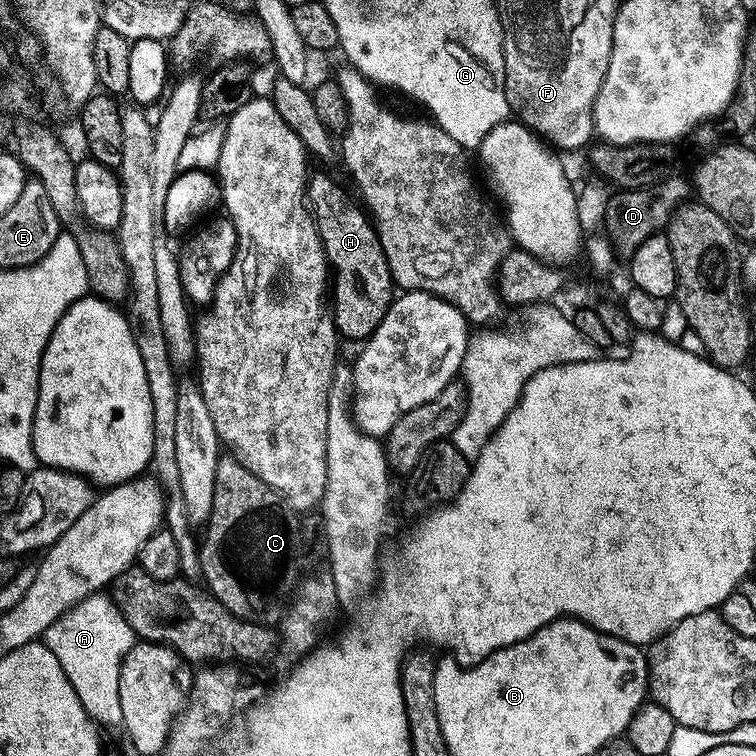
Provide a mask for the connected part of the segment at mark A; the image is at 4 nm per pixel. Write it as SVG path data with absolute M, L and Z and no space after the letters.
M93 594L87 600L78 602L51 624L44 632L42 643L52 651L84 709L97 725L119 725L122 721L120 671L134 643L134 633L115 600L104 594Z

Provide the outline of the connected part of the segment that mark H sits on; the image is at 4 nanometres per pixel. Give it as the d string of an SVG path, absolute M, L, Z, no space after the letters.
M313 171L308 177L306 203L312 213L312 220L316 223L316 229L330 265L332 275L330 280L330 311L332 320L336 324L337 333L343 339L345 336L348 340L363 342L372 335L372 331L388 313L388 307L392 305L394 299L394 285L392 271L380 245L380 235L376 232L375 223L370 219L369 213L358 203L357 197L351 191L349 192L334 177L327 176L324 172Z

